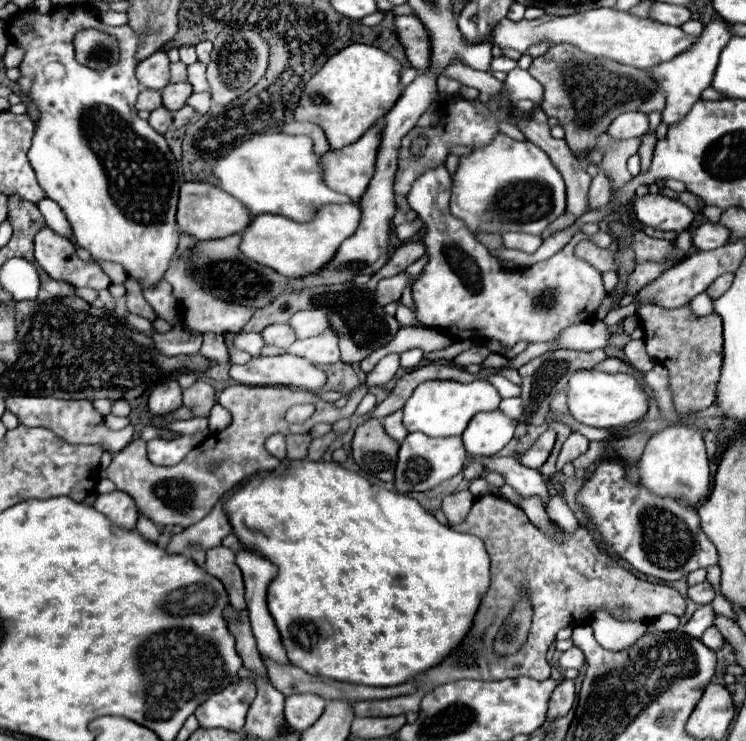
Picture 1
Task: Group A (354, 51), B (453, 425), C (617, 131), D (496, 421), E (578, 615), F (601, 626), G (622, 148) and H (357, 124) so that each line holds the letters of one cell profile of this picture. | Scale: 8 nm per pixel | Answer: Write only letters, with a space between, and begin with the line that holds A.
A H
B
C
D
E
F
G

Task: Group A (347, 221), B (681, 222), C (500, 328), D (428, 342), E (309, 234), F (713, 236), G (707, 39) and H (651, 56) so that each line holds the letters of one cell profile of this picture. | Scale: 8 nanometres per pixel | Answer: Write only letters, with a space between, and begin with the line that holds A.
A E
B
C
D
F
G
H

